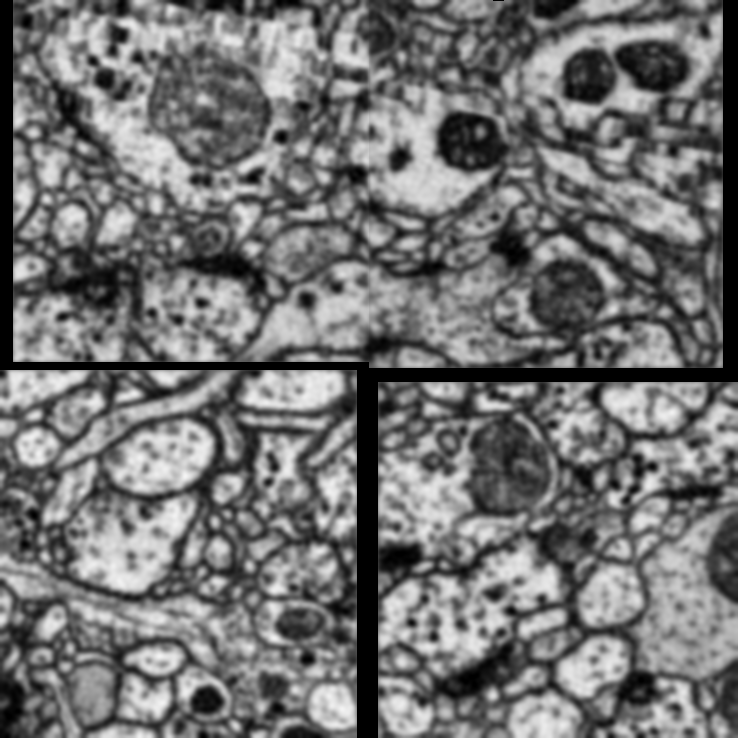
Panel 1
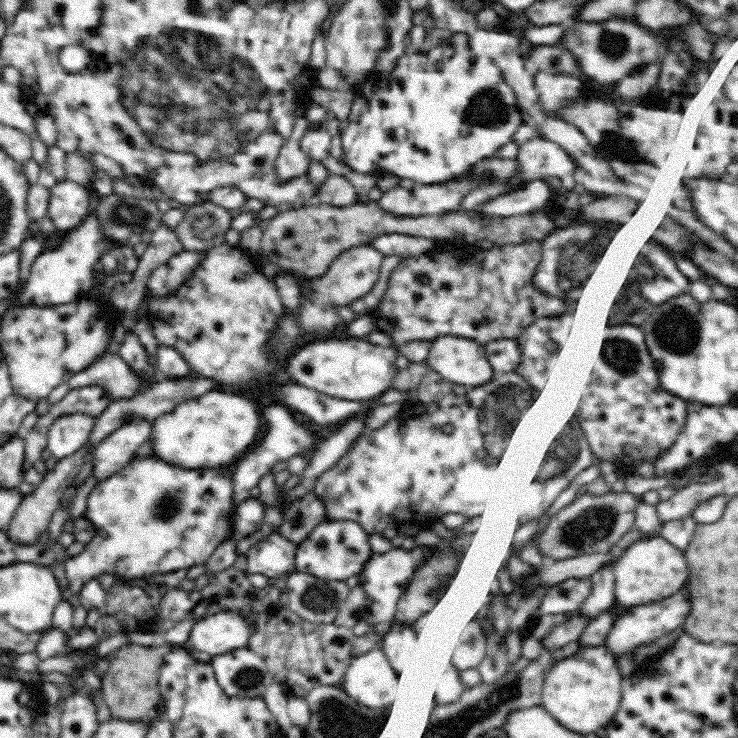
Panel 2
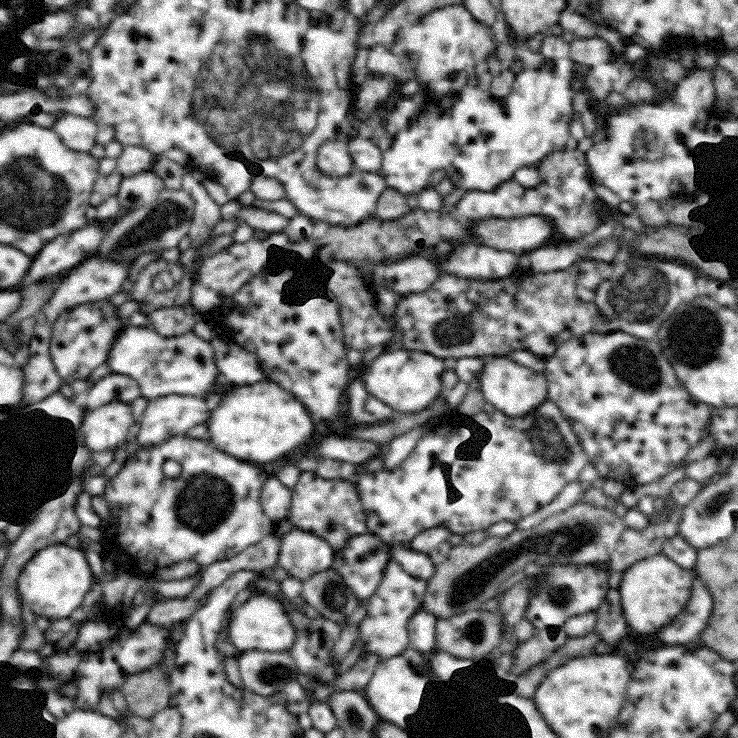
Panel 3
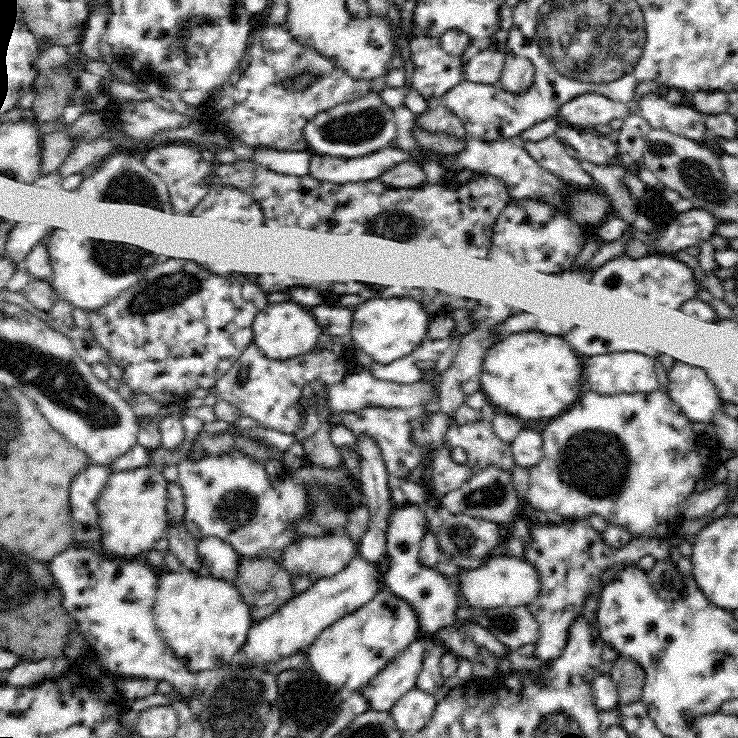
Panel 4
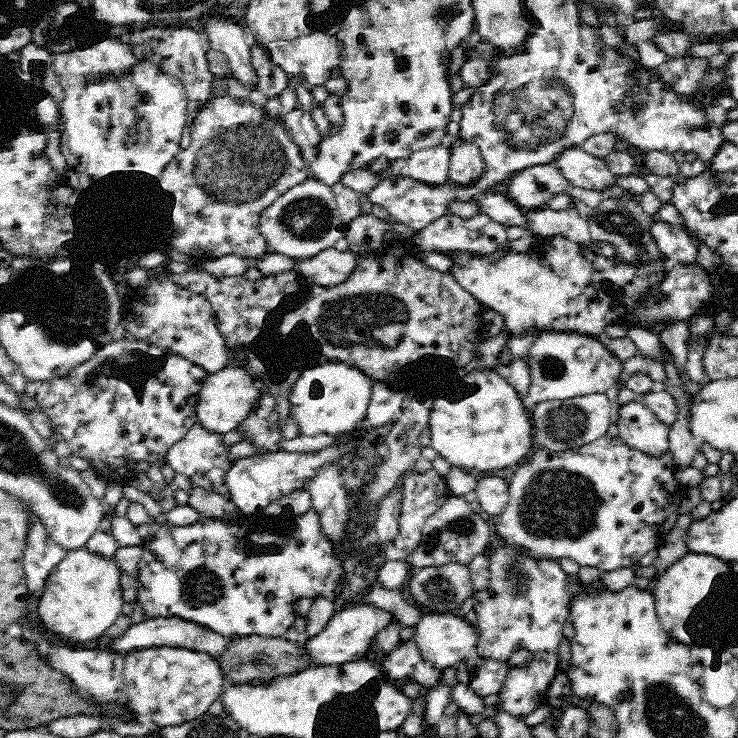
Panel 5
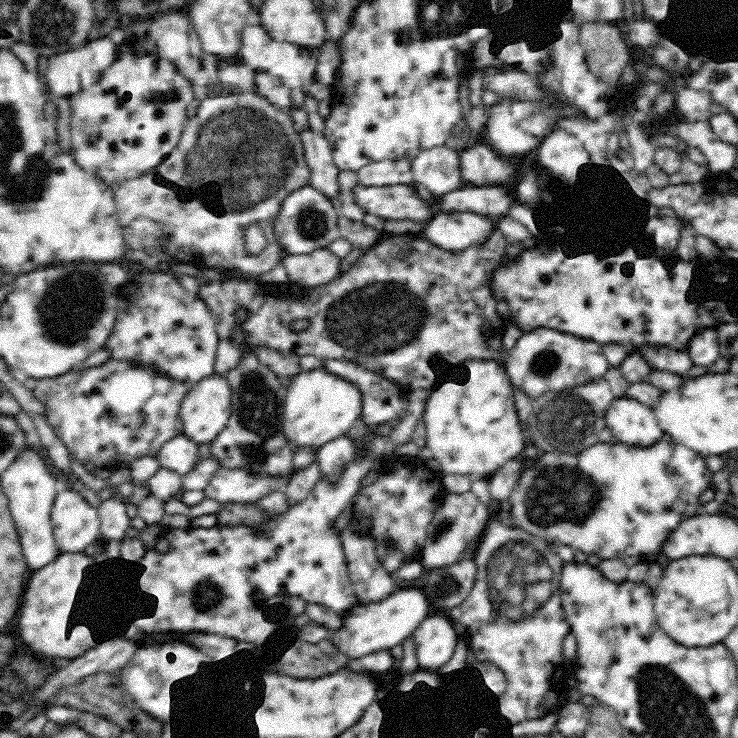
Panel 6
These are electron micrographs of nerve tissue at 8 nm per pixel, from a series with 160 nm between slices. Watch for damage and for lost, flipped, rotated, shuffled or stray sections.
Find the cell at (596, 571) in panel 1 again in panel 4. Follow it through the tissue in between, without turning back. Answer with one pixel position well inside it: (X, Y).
(134, 507)

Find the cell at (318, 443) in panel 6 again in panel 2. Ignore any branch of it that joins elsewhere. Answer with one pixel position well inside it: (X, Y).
(354, 370)

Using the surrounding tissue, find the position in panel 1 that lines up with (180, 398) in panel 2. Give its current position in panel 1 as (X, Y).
(152, 417)

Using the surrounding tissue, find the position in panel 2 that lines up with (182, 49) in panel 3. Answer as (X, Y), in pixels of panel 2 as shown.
(100, 45)

